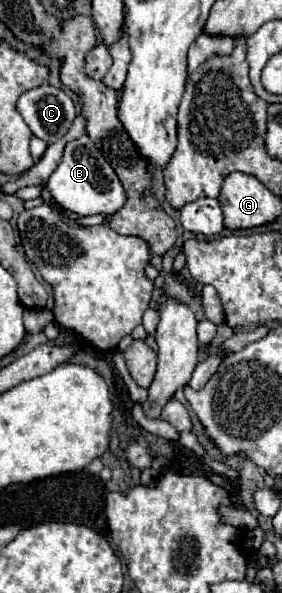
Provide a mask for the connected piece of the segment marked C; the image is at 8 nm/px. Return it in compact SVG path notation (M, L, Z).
M40 85L20 95L18 113L38 139L56 143L70 129L76 107L62 89Z

